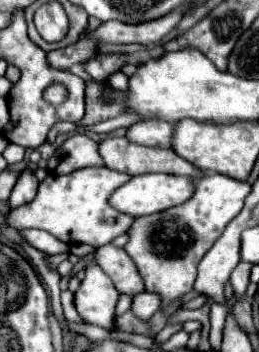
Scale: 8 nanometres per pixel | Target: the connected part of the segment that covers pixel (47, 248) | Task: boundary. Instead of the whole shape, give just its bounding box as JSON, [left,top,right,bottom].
[19,229,69,255]

